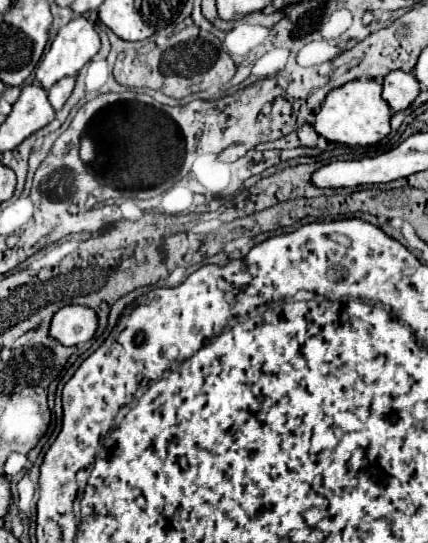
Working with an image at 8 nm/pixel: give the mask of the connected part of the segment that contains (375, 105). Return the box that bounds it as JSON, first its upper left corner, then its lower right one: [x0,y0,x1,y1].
[313,80,391,146]

